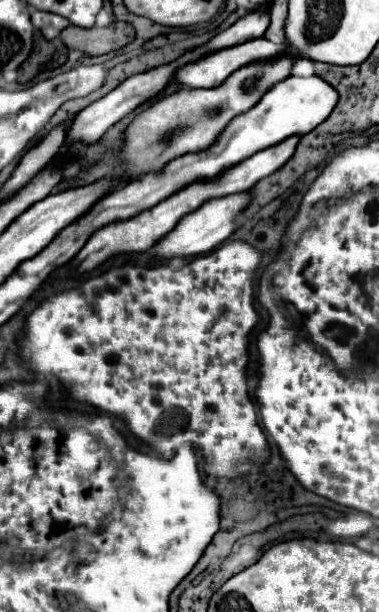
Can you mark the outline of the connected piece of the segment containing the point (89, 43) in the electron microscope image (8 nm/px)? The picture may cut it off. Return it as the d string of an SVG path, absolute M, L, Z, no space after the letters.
M111 23L109 27L91 27L81 29L75 25L69 25L61 31L61 41L69 49L79 49L87 55L105 55L109 51L117 51L125 47L129 41L133 41L135 29L131 23Z

